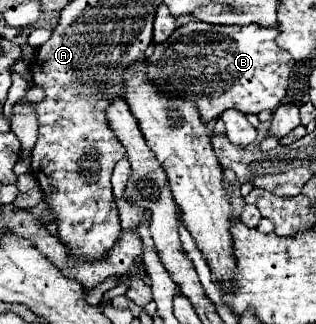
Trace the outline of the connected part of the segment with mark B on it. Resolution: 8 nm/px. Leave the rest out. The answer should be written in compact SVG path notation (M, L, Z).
M190 21L180 25L166 43L152 47L148 53L148 77L166 95L194 101L204 123L218 119L226 109L238 109L246 115L258 115L264 109L272 111L282 103L294 67L294 57L276 45L276 37L276 27L208 25Z

